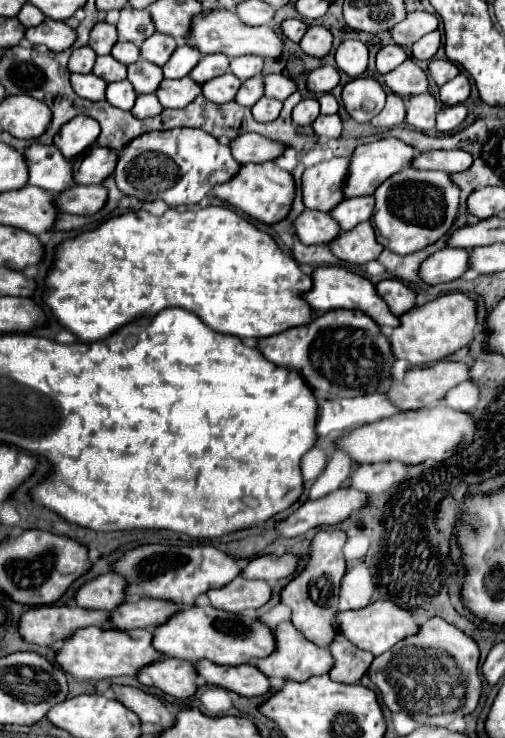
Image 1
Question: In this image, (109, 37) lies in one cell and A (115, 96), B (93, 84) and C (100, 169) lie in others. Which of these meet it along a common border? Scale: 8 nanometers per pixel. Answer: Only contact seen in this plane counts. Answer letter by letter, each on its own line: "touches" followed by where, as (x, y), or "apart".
A: apart
B: apart
C: apart

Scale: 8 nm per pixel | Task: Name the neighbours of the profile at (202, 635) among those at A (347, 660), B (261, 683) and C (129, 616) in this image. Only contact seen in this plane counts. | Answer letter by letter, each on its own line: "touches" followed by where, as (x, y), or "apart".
A: apart
B: touches (222, 664)
C: touches (168, 619)

